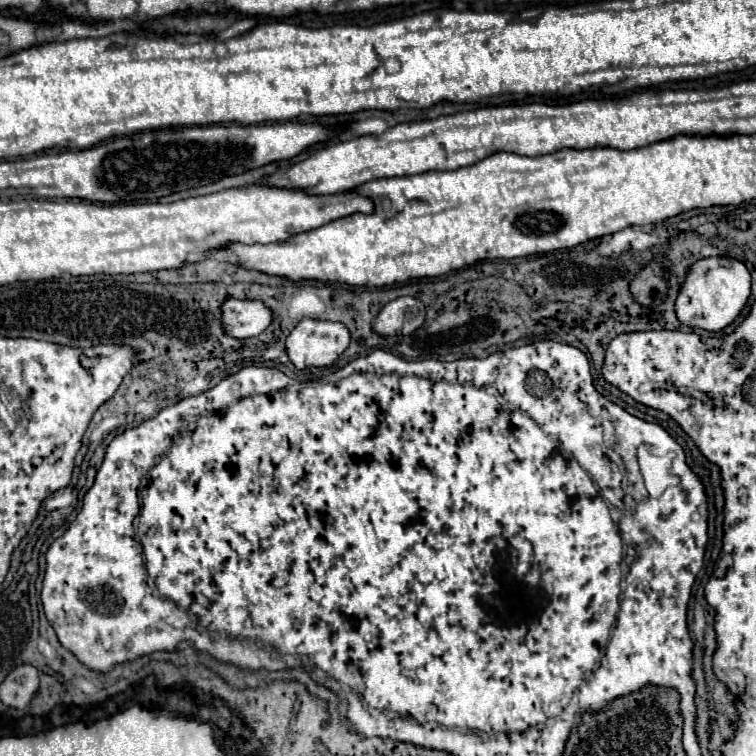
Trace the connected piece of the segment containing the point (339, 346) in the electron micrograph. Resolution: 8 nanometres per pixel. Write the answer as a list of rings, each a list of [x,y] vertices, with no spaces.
[[[302,319],[286,337],[286,353],[298,369],[332,365],[350,345],[350,331],[342,323]]]

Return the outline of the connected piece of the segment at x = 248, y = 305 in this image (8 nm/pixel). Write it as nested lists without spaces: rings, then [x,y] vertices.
[[[226,299],[222,303],[222,329],[236,339],[260,335],[272,321],[272,311],[262,301]]]

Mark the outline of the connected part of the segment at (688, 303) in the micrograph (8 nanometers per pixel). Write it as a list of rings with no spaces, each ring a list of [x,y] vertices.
[[[708,257],[690,269],[686,283],[676,299],[676,315],[680,323],[688,327],[700,327],[706,331],[722,331],[744,309],[750,299],[750,273],[744,263],[728,257]]]

